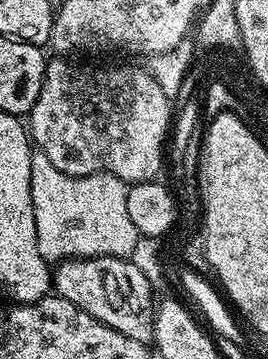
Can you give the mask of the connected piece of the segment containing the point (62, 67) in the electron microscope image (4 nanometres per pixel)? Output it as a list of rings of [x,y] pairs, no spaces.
[[[64,55],[53,58],[45,64],[42,91],[38,91],[38,99],[26,117],[26,128],[33,146],[44,153],[58,171],[71,177],[113,173],[125,183],[159,178],[164,145],[166,149],[173,124],[170,113],[174,109],[151,72],[136,65],[75,65]]]

